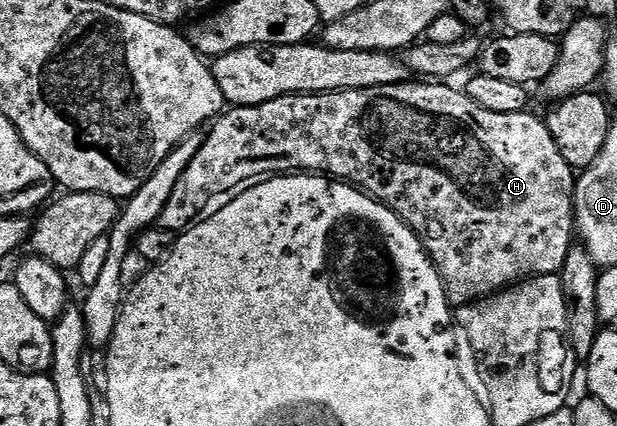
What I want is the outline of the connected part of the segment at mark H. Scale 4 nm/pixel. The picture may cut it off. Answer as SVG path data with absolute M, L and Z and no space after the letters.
M406 82L374 88L348 88L345 92L280 96L271 102L263 102L246 108L230 107L212 121L208 129L209 136L207 132L202 139L199 154L191 158L191 166L183 170L183 178L179 178L175 190L171 190L171 198L167 206L163 206L160 227L166 232L180 234L186 228L192 228L194 224L219 214L219 210L223 210L223 206L229 204L229 195L234 190L274 174L320 174L348 182L353 187L368 192L373 199L386 204L400 220L404 220L405 225L421 239L421 245L433 259L441 281L445 283L445 292L449 296L450 305L468 306L474 300L484 300L485 297L492 296L522 280L528 280L531 276L551 276L560 273L570 248L575 244L573 218L575 169L566 162L563 154L559 154L559 146L555 146L555 138L551 134L548 123L542 117L540 120L539 117L532 116L532 111L529 110L515 114L495 114L495 110L483 110L483 106L476 104L471 97L465 95L464 91L457 89L456 92L455 89L448 88L449 86L445 82Z

